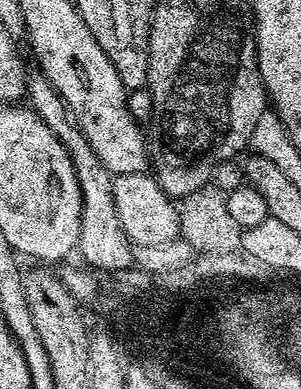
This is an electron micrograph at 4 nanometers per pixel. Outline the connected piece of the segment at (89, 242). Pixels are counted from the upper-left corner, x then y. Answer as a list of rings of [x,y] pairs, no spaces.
[[[37,72],[33,78],[27,82],[27,102],[33,107],[37,115],[49,128],[59,136],[59,140],[67,148],[67,152],[73,161],[77,183],[81,189],[81,231],[79,232],[79,254],[82,254],[88,265],[97,269],[113,270],[127,269],[134,265],[133,253],[135,247],[129,241],[129,237],[123,232],[123,224],[119,224],[119,212],[115,210],[115,196],[113,195],[114,175],[99,160],[87,144],[87,138],[77,127],[77,121],[73,118],[73,113],[69,111],[69,106],[61,99],[59,92],[49,83],[45,75]]]

